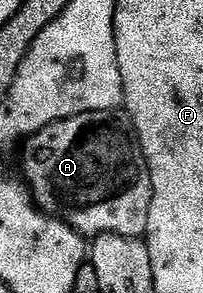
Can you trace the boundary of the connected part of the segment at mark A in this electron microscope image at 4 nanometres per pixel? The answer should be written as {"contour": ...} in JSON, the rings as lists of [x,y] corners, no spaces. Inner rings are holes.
{"contour":[[[119,111],[87,112],[54,122],[23,141],[24,157],[20,168],[24,171],[26,185],[35,205],[41,212],[71,226],[85,238],[114,234],[140,238],[148,231],[152,183],[148,163],[140,149],[131,120]]]}

